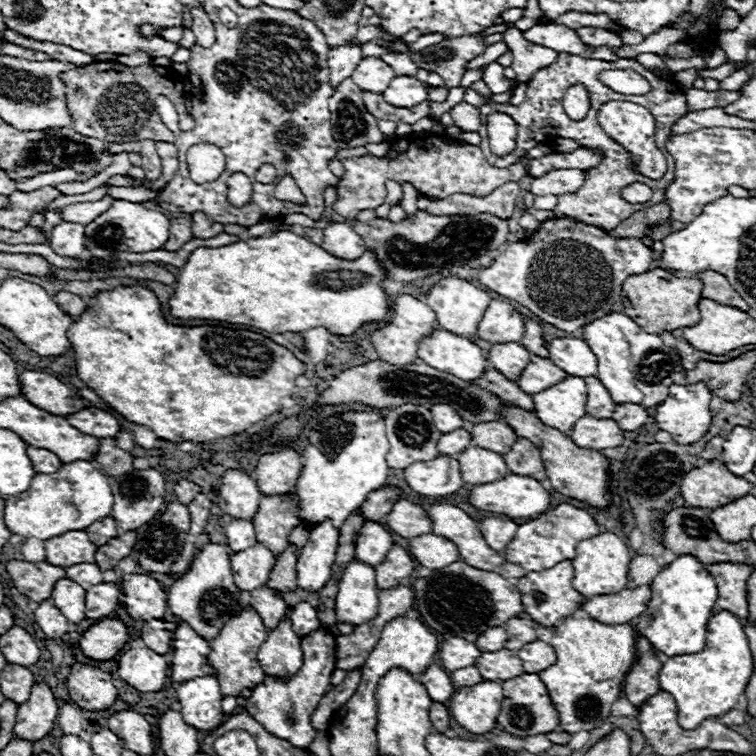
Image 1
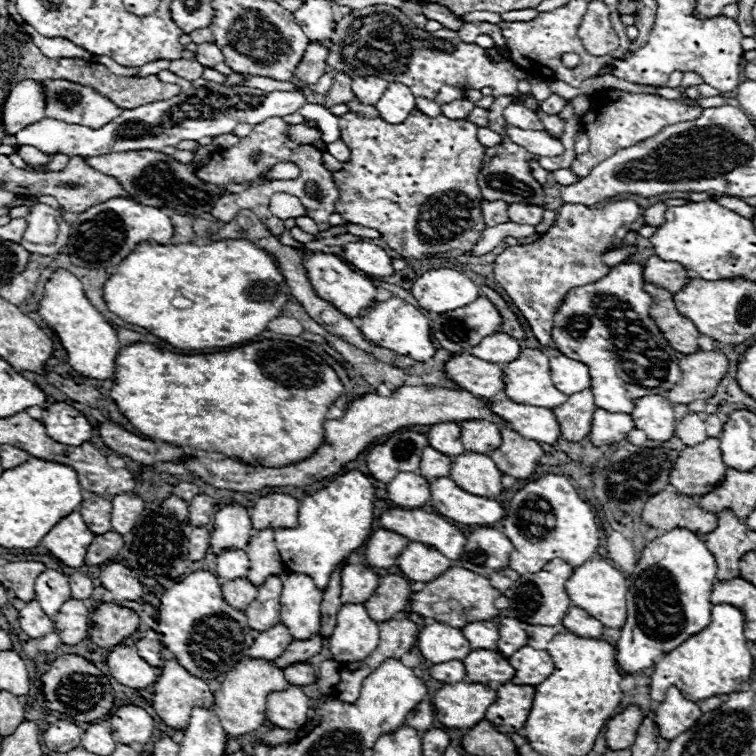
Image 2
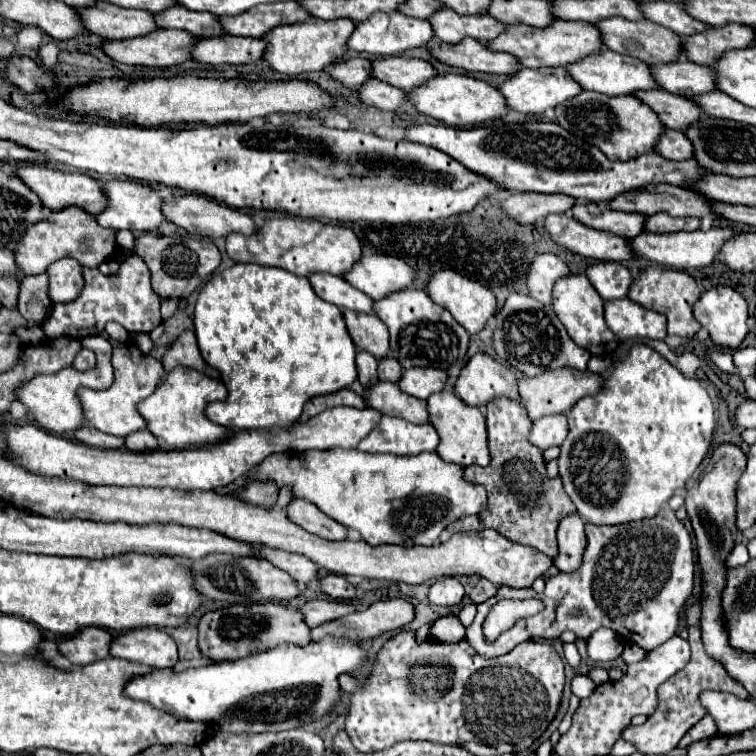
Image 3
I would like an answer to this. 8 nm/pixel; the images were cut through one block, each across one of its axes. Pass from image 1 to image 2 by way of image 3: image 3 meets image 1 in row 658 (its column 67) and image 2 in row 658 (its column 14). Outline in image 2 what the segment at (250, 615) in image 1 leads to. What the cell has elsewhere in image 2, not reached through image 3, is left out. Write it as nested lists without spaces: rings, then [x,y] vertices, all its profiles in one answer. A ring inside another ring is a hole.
[[[246,658],[246,660],[240,660],[240,664],[236,664],[236,668],[230,668],[220,682],[220,690],[214,694],[214,706],[212,706],[212,712],[216,712],[216,716],[220,718],[224,734],[240,736],[240,734],[260,728],[266,720],[264,710],[266,710],[268,694],[274,690],[280,690],[280,688],[288,688],[288,682],[286,682],[282,670],[276,668],[268,660]]]

